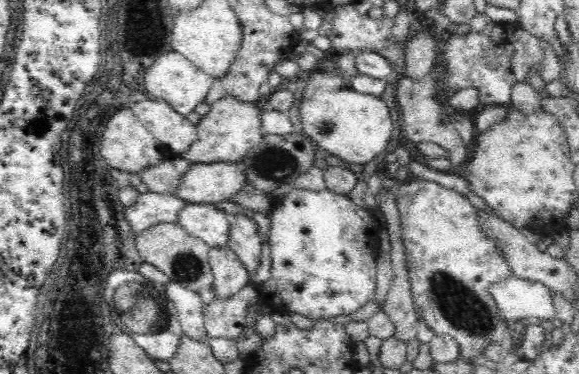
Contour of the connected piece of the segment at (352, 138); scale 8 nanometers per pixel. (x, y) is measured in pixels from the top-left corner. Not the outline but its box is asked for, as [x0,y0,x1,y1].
[299,69,393,164]

